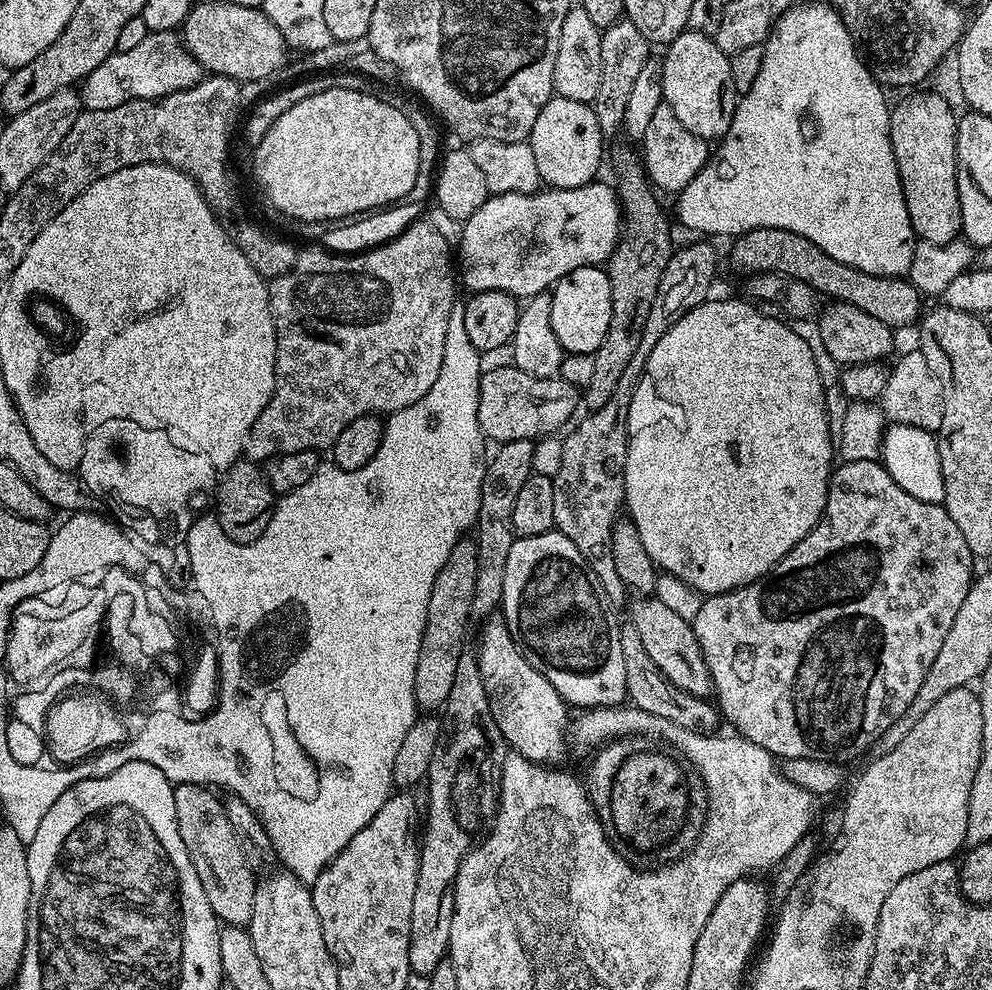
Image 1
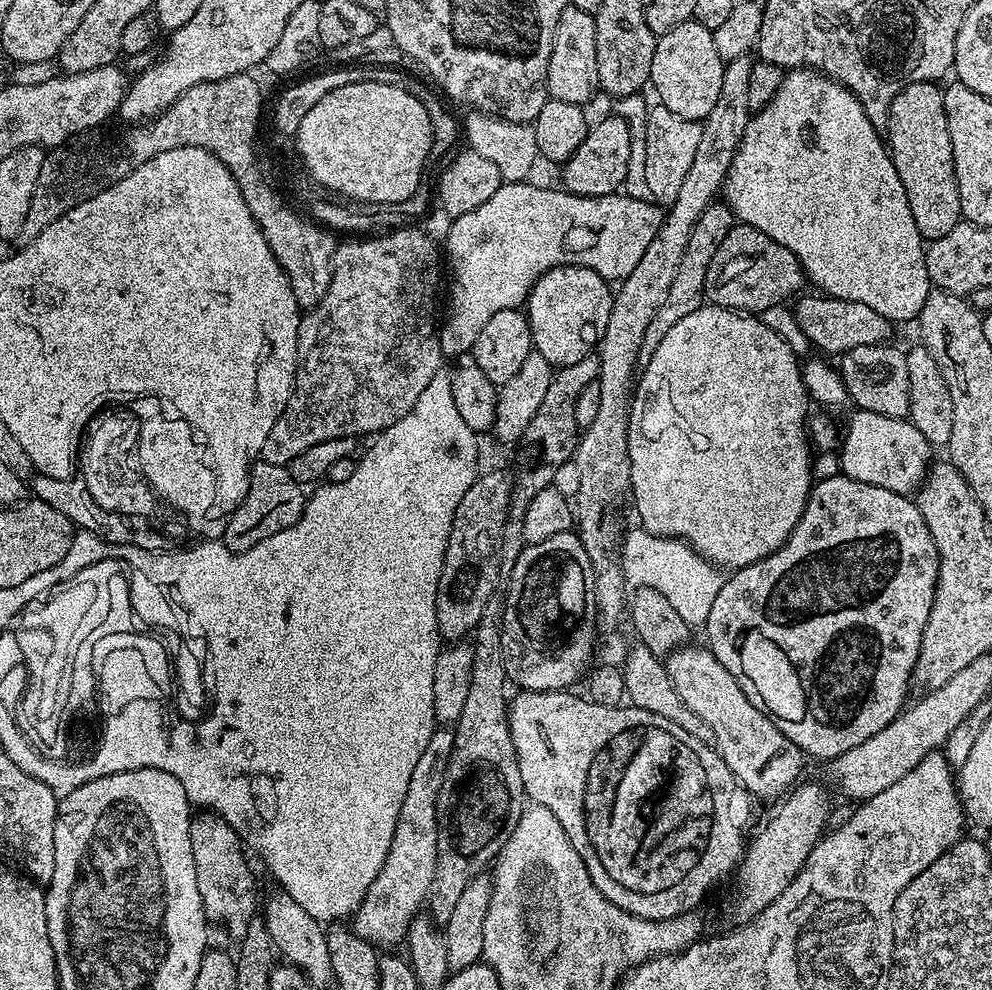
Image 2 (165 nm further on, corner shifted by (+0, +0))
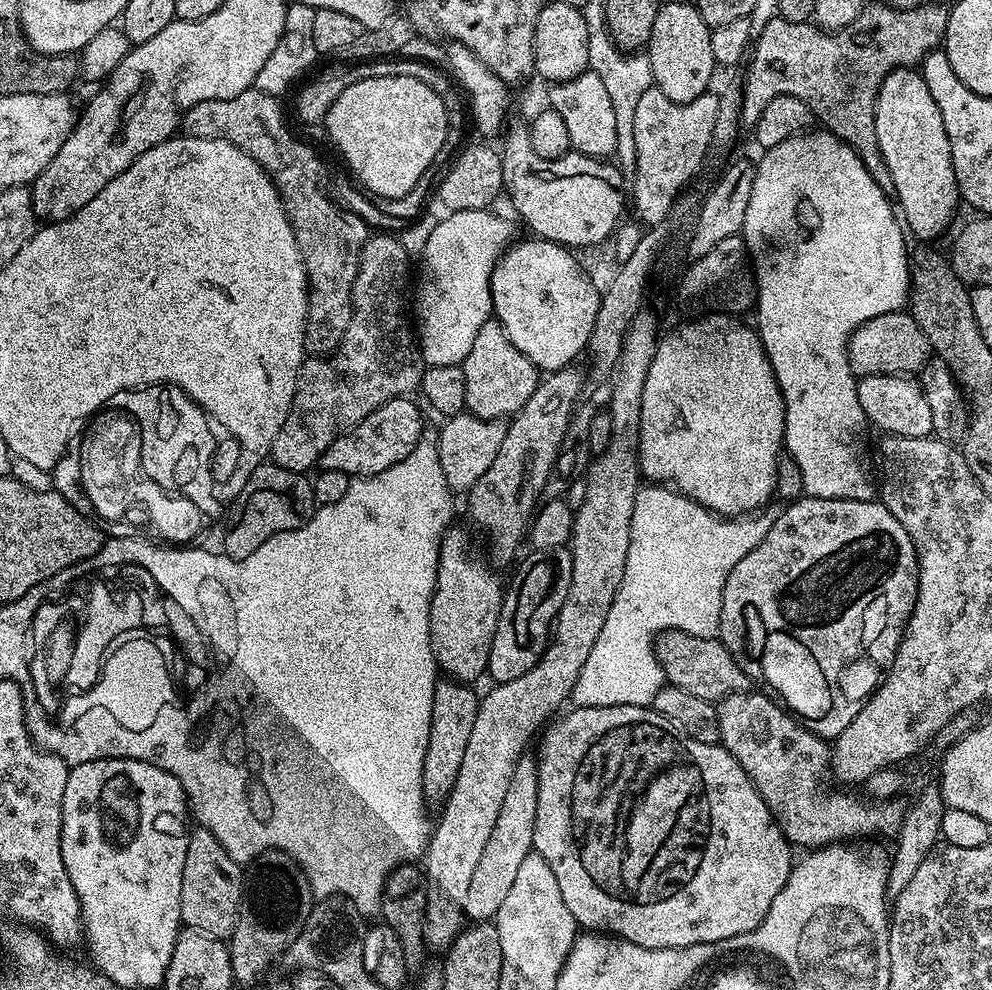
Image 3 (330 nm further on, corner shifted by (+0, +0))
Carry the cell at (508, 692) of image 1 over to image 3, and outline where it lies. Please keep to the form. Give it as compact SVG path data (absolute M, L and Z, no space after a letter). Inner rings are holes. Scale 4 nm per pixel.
M576 706L571 710L573 712L569 716L561 715L553 719L539 737L540 752L536 756L538 818L532 847L539 856L546 858L550 870L554 870L554 879L558 882L558 890L562 892L562 902L566 902L566 910L574 914L577 925L596 934L611 934L629 940L643 948L681 948L709 944L753 932L766 918L770 902L774 902L778 890L782 890L790 878L794 867L794 848L784 837L779 822L770 814L766 802L762 802L746 770L742 770L738 761L720 744L694 742L694 738L684 735L679 728L666 722L666 718L662 718L662 714L650 706Z

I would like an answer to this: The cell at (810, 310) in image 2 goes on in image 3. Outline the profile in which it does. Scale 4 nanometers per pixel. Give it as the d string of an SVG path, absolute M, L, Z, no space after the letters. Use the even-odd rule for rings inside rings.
M908 310L878 314L878 318L858 326L848 339L848 361L857 377L874 374L916 374L929 359L930 349L926 334L922 334L922 326L918 326L918 322Z

